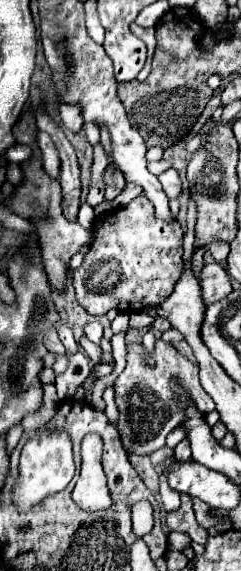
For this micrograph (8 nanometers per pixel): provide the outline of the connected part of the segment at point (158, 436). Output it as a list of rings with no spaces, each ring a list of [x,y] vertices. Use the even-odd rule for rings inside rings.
[[[156,340],[154,348],[154,368],[148,368],[144,362],[144,348],[132,346],[126,354],[126,368],[114,382],[116,392],[116,404],[120,410],[120,434],[122,444],[130,454],[150,454],[164,446],[164,440],[170,430],[174,430],[182,422],[182,404],[174,400],[174,394],[170,392],[170,376],[178,376],[182,384],[186,384],[186,390],[194,396],[194,402],[202,412],[214,410],[214,400],[210,400],[210,394],[202,388],[198,378],[198,366],[184,358],[172,344]]]

